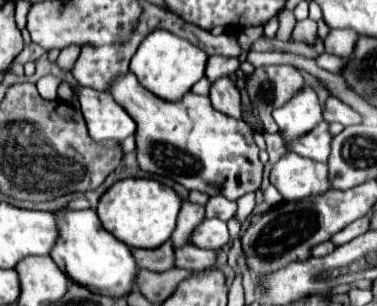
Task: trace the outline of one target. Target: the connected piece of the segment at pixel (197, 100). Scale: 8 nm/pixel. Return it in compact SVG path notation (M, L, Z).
M130 72L120 76L112 84L110 94L114 96L118 104L122 104L122 108L132 116L132 120L138 126L136 128L136 152L138 152L138 164L144 172L168 176L188 190L200 190L208 196L220 194L228 200L238 200L240 196L260 188L264 166L258 160L258 146L254 144L250 126L246 122L234 122L234 118L226 118L218 114L218 110L210 106L208 96L198 96L198 94L188 92L178 102L166 102L154 96L152 92L148 92L146 88L142 88L140 82Z

